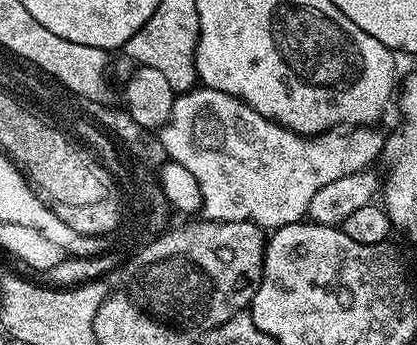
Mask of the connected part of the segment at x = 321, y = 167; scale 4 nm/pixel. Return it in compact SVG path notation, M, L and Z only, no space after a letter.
M194 88L174 97L171 116L161 127L159 137L168 161L183 164L199 182L200 213L208 221L253 222L262 228L276 228L302 221L308 215L311 196L315 196L319 188L331 184L331 180L343 180L343 176L369 170L385 149L386 135L377 129L370 124L326 130L316 136L296 134L227 92Z

